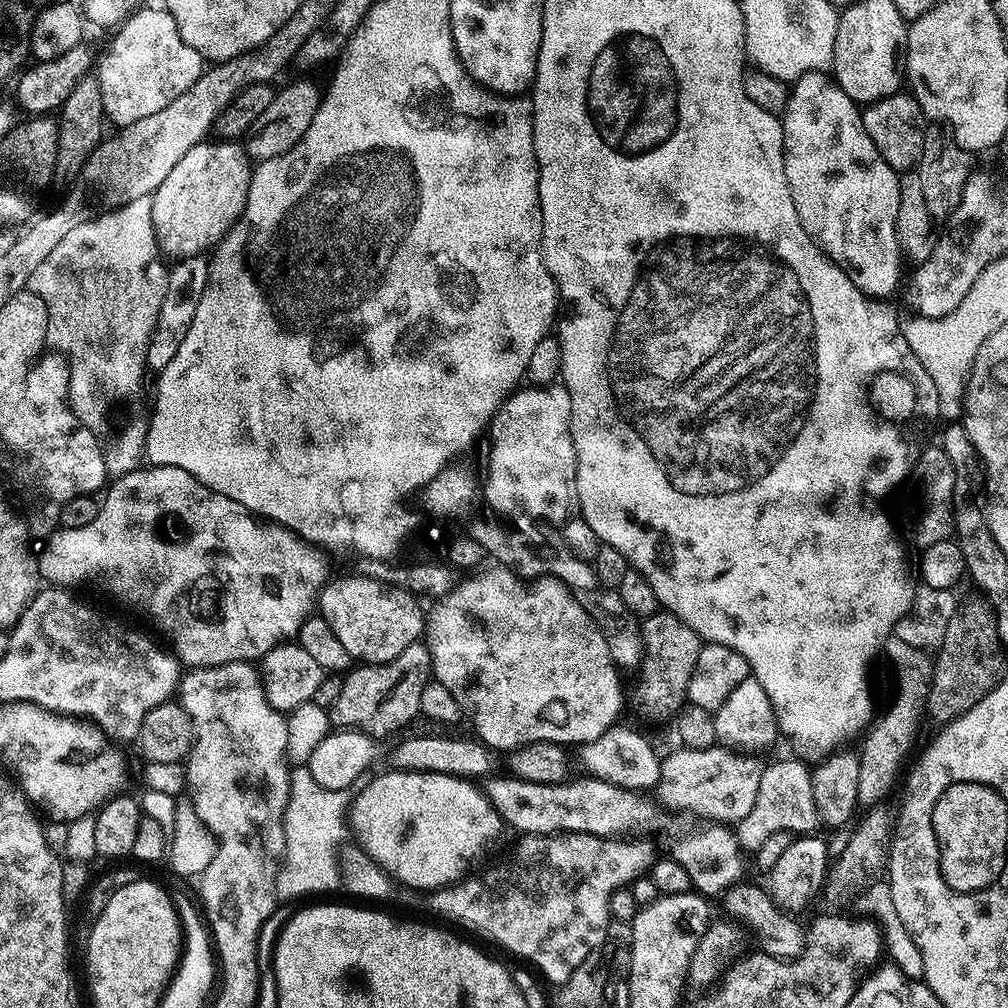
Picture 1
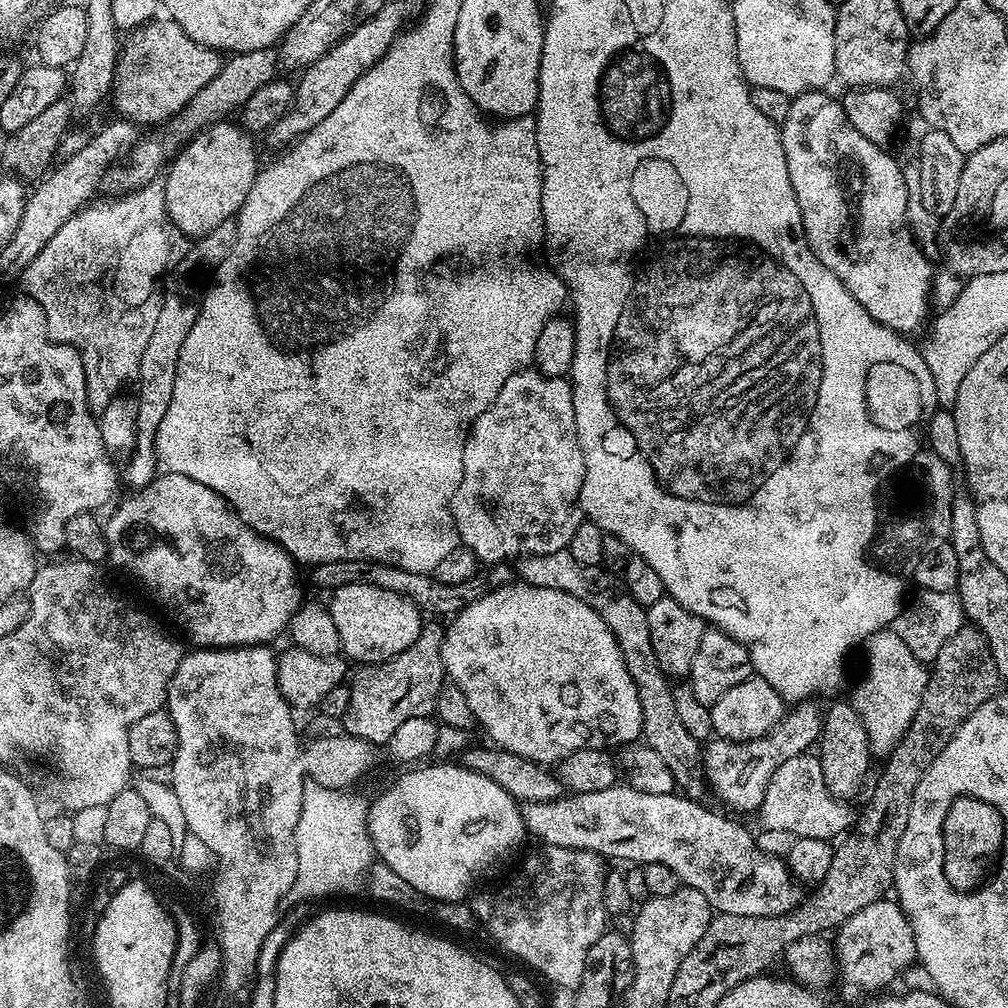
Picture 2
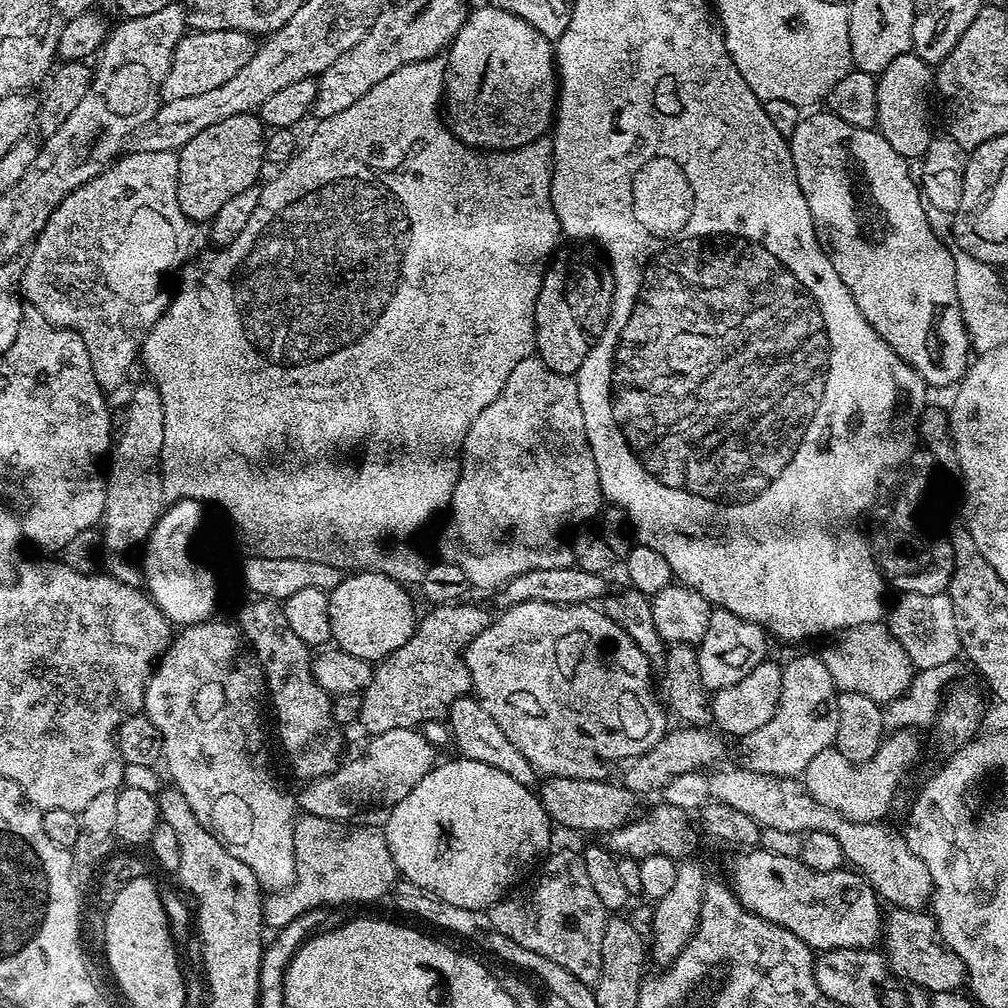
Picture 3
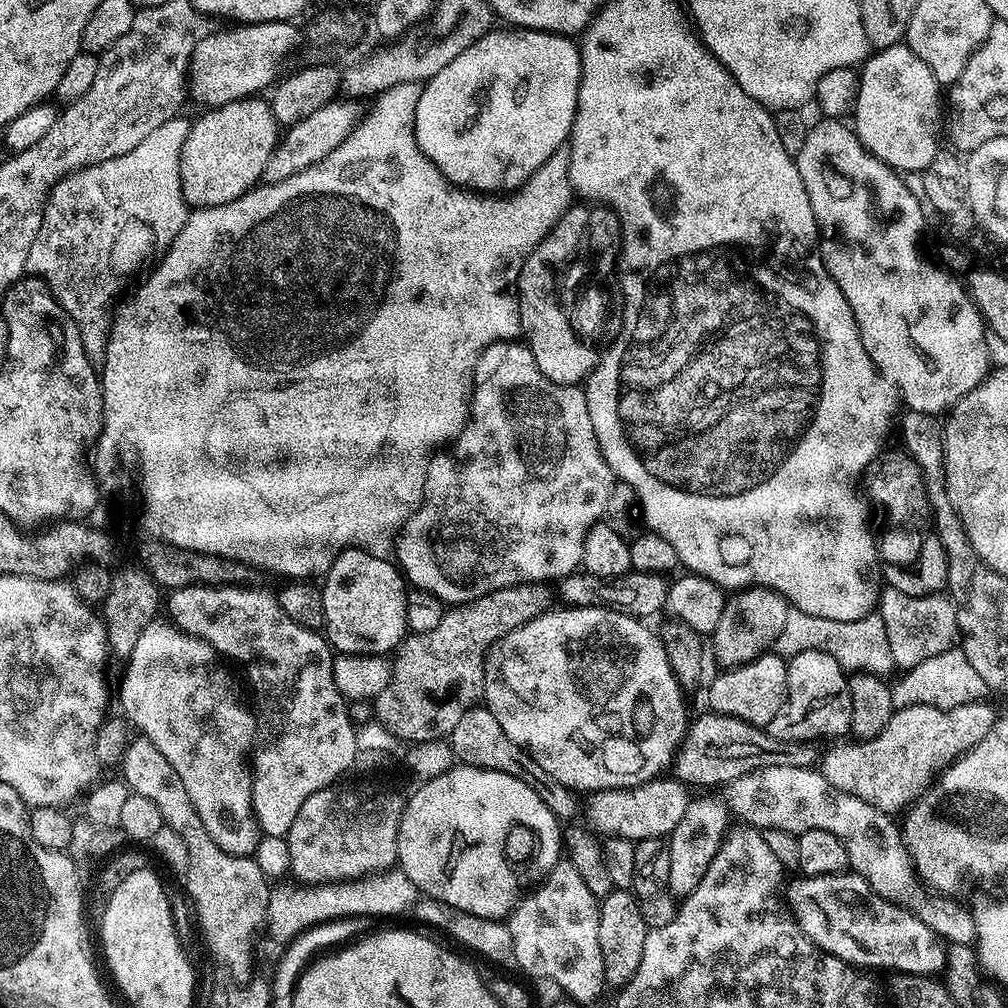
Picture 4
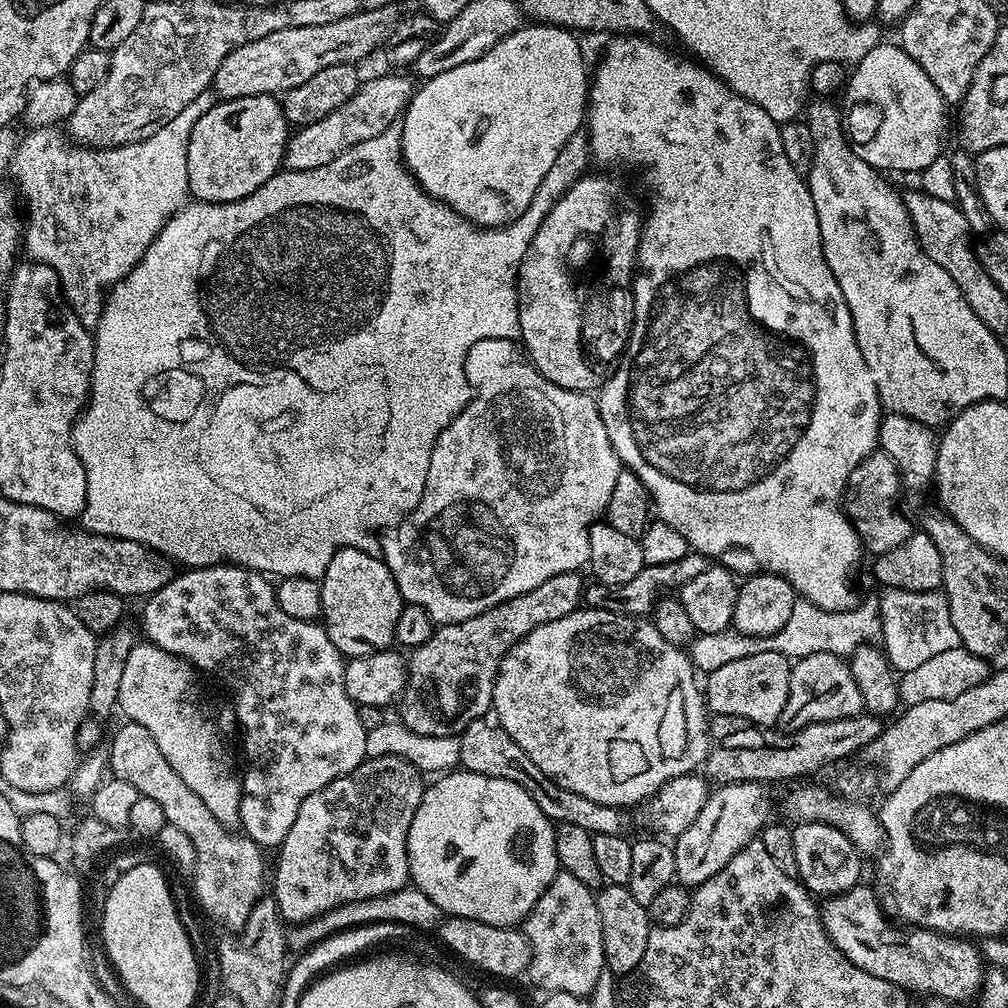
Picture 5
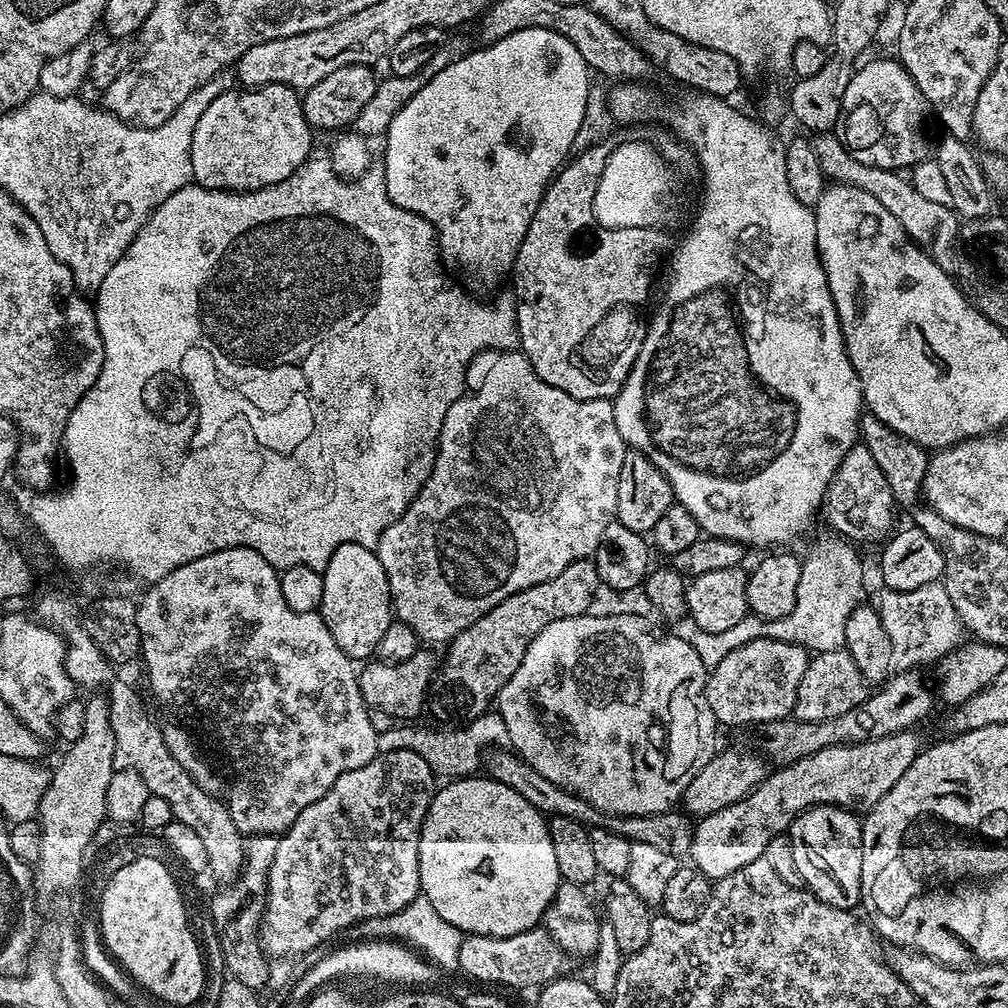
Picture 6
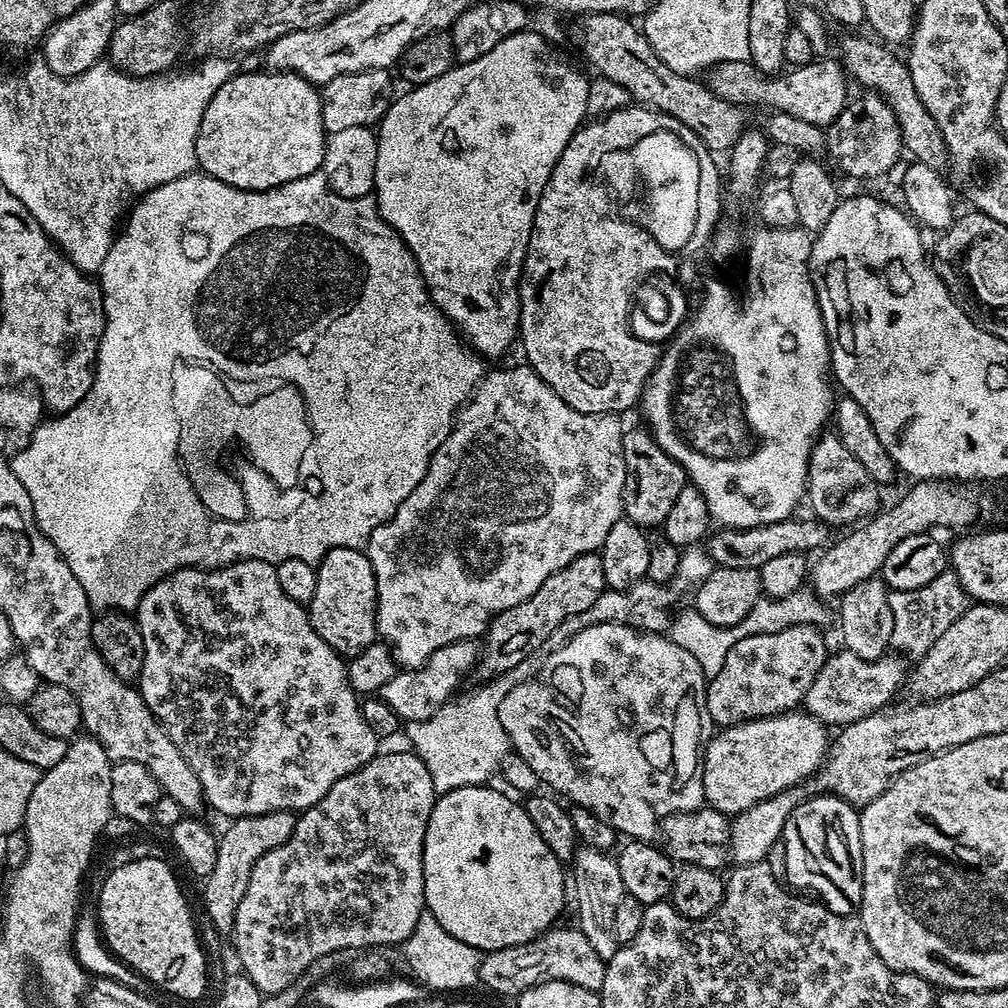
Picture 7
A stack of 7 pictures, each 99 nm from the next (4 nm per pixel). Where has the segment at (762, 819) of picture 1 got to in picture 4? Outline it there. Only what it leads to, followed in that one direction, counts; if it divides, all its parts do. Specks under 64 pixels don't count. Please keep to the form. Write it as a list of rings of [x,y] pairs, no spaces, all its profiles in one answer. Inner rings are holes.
[[[988,702],[954,706],[953,709],[936,709],[934,706],[928,705],[906,706],[905,709],[897,708],[895,709],[895,711],[893,711],[890,722],[886,722],[886,726],[882,730],[882,734],[878,734],[877,736],[870,738],[869,740],[851,742],[852,744],[844,744],[848,742],[833,743],[831,745],[831,747],[833,746],[833,748],[825,754],[824,761],[822,761],[821,764],[818,764],[818,768],[819,771],[824,773],[826,782],[830,782],[830,786],[834,786],[838,790],[842,790],[843,792],[850,794],[851,796],[862,798],[862,802],[870,802],[874,805],[874,807],[876,807],[878,810],[882,810],[883,812],[887,812],[889,814],[897,814],[896,812],[901,811],[900,813],[903,813],[905,809],[915,804],[916,801],[919,800],[920,797],[923,796],[924,793],[932,787],[934,781],[937,779],[937,777],[939,777],[940,773],[948,767],[949,764],[953,764],[954,761],[960,759],[960,757],[962,756],[965,756],[965,754],[967,754],[968,751],[971,750],[971,748],[978,746],[978,742],[982,742],[982,738],[986,738],[986,734],[990,734],[990,730],[994,726],[997,715],[997,709],[992,709],[991,706],[988,705]]]

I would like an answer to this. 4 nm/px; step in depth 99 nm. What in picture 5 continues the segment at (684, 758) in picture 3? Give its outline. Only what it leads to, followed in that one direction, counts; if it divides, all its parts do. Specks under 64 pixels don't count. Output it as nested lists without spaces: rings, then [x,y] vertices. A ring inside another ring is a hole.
[[[871,714],[838,718],[834,722],[814,722],[793,732],[785,732],[776,726],[752,724],[746,718],[713,715],[708,757],[702,762],[702,768],[707,779],[717,785],[741,784],[744,780],[800,782],[815,777],[812,775],[827,764],[836,764],[854,752],[861,753],[870,742],[878,739],[881,731],[881,717]]]

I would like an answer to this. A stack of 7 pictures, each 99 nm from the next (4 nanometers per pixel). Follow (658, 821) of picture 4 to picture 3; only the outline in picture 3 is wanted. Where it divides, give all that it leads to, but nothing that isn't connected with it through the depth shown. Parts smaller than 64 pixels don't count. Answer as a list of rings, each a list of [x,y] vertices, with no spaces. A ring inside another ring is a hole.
[[[549,776],[538,788],[540,804],[546,810],[553,825],[573,828],[576,832],[601,832],[607,834],[621,828],[637,815],[637,793],[624,787],[623,783],[608,784],[607,779],[583,780],[565,776]]]

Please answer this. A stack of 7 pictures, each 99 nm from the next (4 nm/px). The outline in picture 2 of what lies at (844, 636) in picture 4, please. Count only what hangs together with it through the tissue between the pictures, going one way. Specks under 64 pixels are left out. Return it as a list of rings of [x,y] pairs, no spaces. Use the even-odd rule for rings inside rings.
[[[891,627],[873,634],[863,645],[863,652],[868,669],[864,672],[864,681],[856,688],[855,699],[858,701],[860,717],[864,719],[873,757],[887,758],[900,741],[896,738],[896,732],[905,732],[910,726],[908,716],[918,714],[924,693],[926,665],[910,654],[906,642],[902,642],[902,638],[898,638]]]

